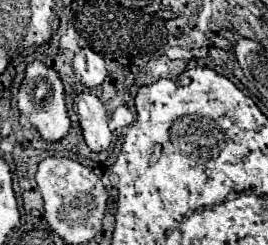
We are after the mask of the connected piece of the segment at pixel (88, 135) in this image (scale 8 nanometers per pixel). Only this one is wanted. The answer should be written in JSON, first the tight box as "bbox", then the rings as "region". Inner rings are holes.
{"bbox":[75,94,111,152],"region":[[[79,94],[75,102],[75,112],[83,130],[85,144],[93,152],[103,152],[111,144],[111,130],[107,126],[107,110],[95,94]]]}

